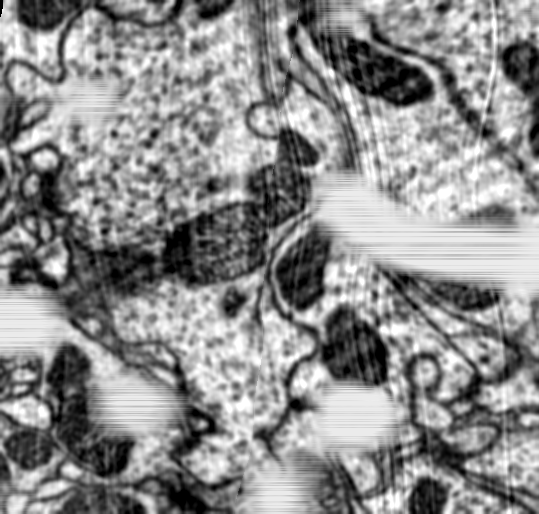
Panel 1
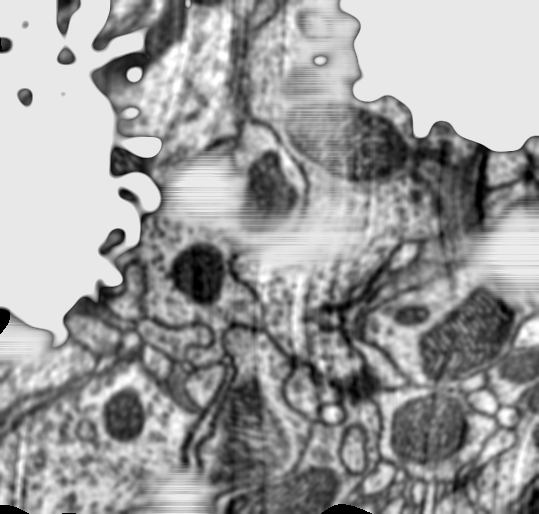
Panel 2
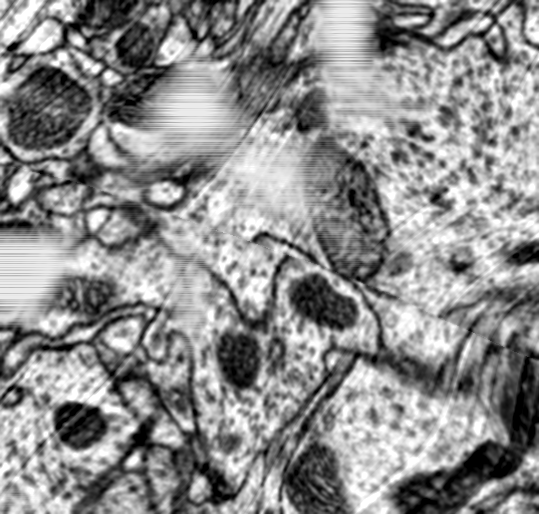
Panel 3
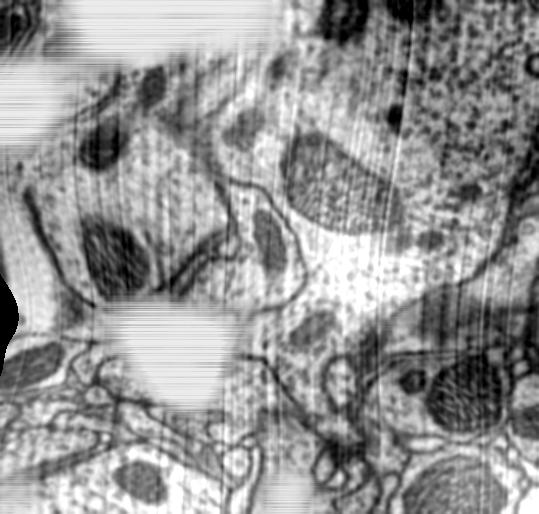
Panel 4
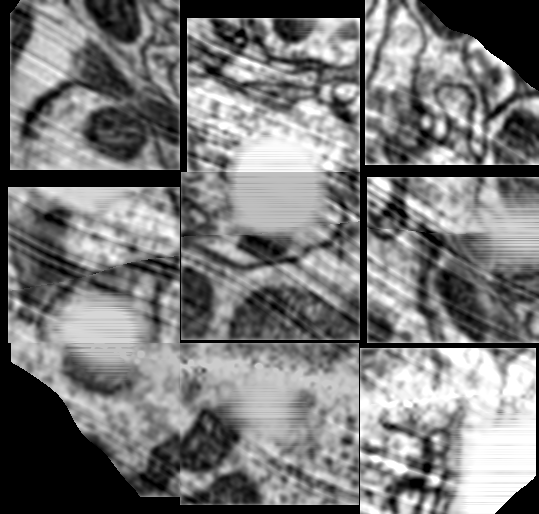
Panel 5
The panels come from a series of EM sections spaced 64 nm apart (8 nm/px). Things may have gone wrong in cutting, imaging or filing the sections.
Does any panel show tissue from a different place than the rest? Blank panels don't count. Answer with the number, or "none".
none

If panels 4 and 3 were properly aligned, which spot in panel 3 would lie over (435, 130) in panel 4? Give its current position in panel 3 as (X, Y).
(432, 159)

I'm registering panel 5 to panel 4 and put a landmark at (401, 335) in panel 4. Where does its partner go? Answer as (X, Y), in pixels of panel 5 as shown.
(447, 273)

